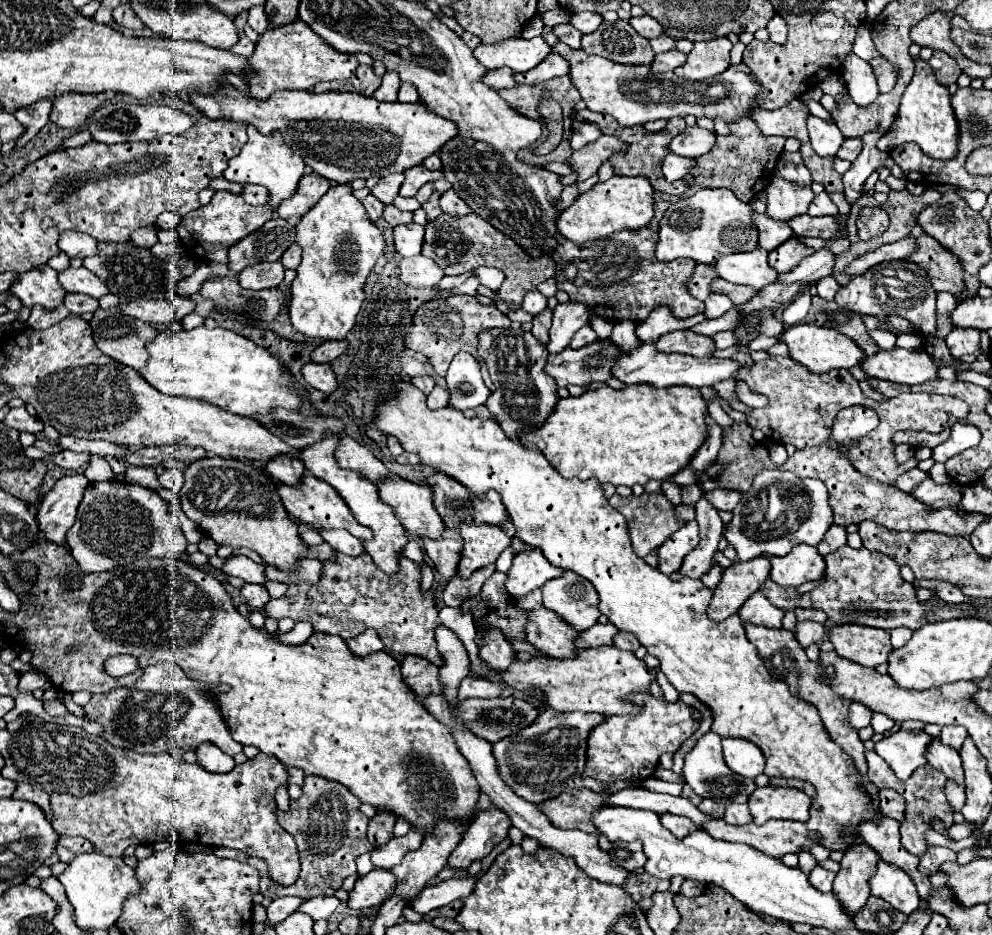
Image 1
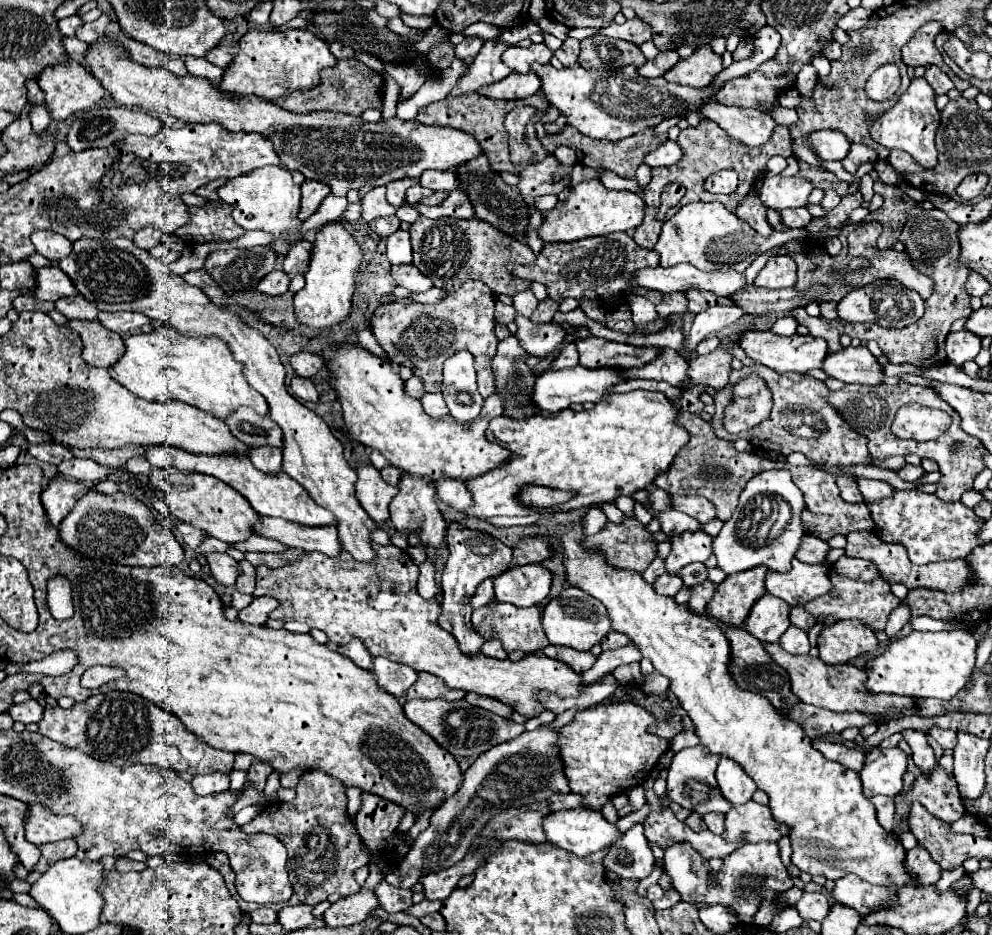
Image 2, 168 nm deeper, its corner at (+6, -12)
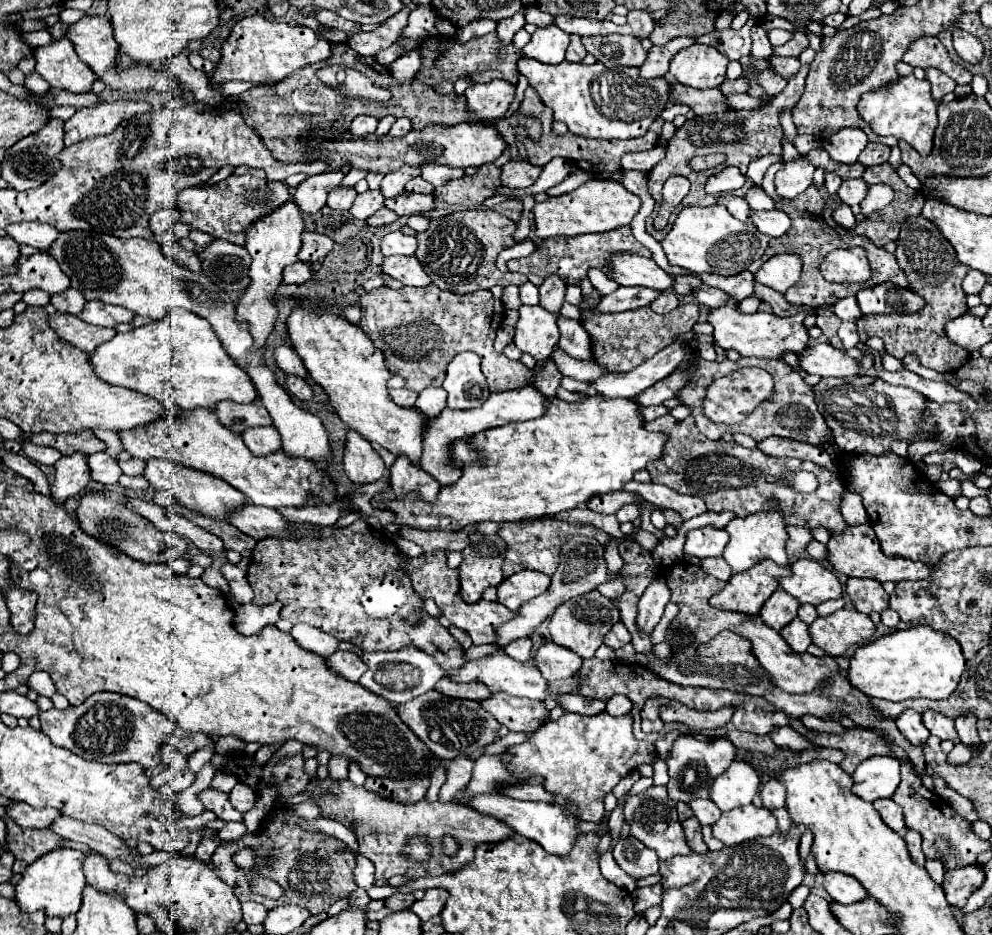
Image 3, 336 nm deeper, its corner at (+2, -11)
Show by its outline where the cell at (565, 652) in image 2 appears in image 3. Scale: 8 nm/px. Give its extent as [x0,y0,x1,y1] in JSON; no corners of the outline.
[535,643,583,681]

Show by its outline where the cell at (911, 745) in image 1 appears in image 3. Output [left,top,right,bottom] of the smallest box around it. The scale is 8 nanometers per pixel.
[853,757,899,801]

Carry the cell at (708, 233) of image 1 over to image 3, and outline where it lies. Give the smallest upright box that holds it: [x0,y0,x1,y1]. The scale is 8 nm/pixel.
[661,205,771,277]

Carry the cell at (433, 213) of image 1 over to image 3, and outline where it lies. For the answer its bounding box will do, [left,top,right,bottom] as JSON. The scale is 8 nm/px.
[435,163,499,207]

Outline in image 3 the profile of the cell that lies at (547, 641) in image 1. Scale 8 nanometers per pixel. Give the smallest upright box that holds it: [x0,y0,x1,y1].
[401,551,517,645]

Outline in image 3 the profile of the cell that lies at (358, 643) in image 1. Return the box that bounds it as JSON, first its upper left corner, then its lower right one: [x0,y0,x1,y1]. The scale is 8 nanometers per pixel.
[327,651,365,683]

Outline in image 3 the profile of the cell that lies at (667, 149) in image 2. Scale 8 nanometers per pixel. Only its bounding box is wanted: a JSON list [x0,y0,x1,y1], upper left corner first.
[621,145,665,173]

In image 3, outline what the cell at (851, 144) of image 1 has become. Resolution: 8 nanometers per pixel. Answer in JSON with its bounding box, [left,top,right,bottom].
[859,143,891,167]

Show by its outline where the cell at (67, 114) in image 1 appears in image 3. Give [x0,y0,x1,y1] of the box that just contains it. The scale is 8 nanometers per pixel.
[33,37,97,93]

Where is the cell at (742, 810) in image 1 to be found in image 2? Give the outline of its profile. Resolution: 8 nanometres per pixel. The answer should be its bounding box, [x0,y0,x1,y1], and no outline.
[703,812,725,836]

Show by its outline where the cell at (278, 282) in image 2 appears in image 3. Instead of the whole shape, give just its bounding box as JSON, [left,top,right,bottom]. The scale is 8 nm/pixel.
[283,261,313,285]

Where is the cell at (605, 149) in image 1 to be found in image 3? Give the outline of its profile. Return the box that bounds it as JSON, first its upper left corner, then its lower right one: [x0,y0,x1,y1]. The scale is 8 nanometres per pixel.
[501,161,541,189]

